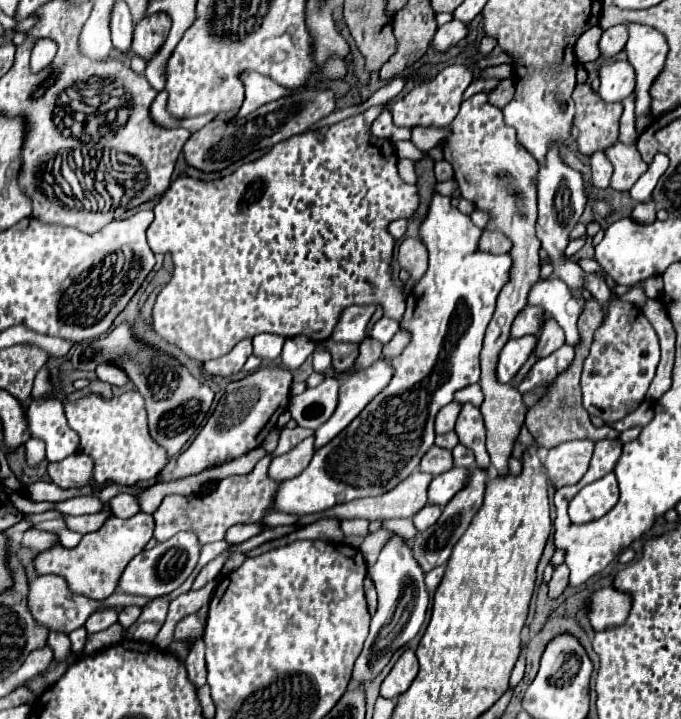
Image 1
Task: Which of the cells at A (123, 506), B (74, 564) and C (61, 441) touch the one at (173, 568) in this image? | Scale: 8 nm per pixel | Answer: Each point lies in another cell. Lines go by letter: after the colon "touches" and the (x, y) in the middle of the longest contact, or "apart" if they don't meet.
A: apart
B: touches (124, 569)
C: apart

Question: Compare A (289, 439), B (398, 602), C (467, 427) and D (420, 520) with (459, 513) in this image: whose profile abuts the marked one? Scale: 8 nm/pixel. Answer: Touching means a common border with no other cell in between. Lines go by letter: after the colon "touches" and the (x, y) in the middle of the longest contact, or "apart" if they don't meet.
A: apart
B: touches (416, 561)
C: touches (482, 468)
D: touches (434, 522)

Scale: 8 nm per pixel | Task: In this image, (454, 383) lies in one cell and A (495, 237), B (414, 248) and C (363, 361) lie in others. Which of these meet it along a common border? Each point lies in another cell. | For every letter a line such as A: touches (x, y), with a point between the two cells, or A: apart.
A: touches (488, 252)
B: touches (426, 268)
C: touches (377, 340)

